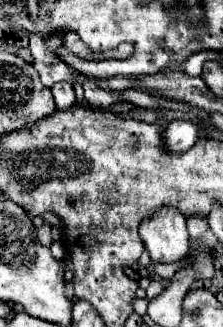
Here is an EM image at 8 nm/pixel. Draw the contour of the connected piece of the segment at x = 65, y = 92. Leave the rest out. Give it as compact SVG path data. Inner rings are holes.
M56 83L50 91L52 91L52 95L54 95L54 101L56 101L56 107L58 107L58 109L68 109L70 105L76 103L74 89L72 89L72 85L68 85L68 83Z

